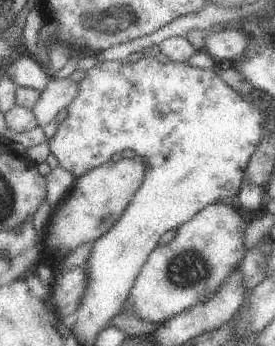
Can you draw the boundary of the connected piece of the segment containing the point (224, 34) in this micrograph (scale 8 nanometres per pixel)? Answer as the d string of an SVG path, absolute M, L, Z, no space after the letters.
M240 28L208 32L202 50L218 64L228 65L247 48L253 35L245 34Z

